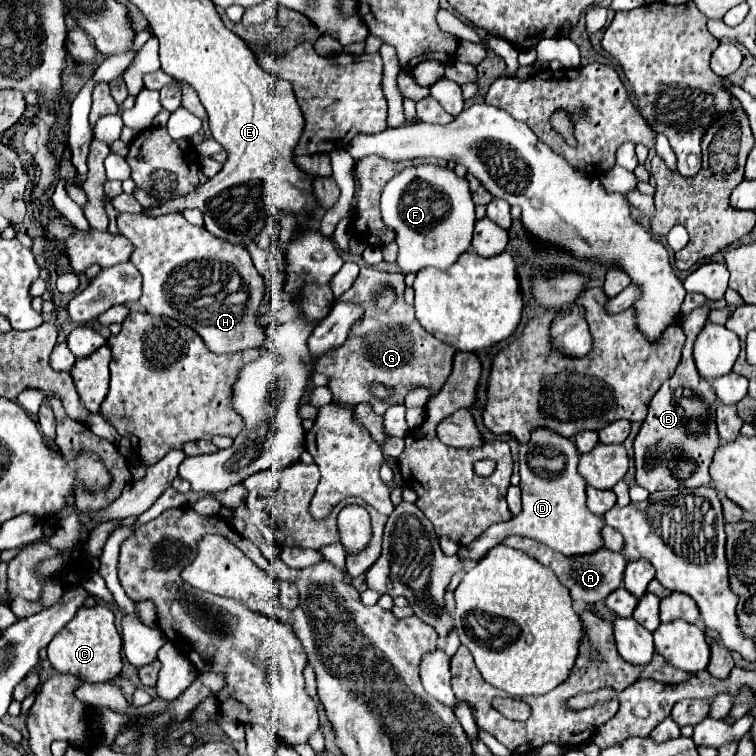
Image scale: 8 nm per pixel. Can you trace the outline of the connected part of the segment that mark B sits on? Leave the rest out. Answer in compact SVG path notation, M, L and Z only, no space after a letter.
M696 308L688 316L682 318L682 328L686 332L686 344L682 348L682 360L680 360L674 376L670 376L670 380L666 380L666 384L662 384L658 388L658 392L654 394L654 398L650 400L648 416L646 416L638 436L634 440L636 484L646 488L648 492L656 492L656 490L664 490L664 488L672 488L672 490L698 488L698 486L710 484L708 468L712 464L712 456L714 456L716 448L720 446L718 430L716 430L716 424L714 424L716 394L714 394L714 388L698 374L694 358L692 358L692 344L694 344L698 332L704 328L706 320L708 320L708 308Z

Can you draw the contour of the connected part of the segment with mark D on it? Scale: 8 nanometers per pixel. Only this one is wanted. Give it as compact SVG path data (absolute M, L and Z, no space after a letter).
M534 428L530 442L518 442L520 458L520 490L522 490L522 512L504 524L490 526L482 536L470 542L466 548L458 548L458 558L462 564L470 566L480 560L486 550L500 544L506 536L518 534L546 544L548 548L562 552L566 556L596 552L604 546L600 528L604 522L600 516L592 514L586 506L586 480L578 474L578 450L572 438L558 436L548 428Z

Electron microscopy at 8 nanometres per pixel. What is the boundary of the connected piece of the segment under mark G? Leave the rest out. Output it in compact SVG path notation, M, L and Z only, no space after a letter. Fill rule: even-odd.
M362 268L356 282L350 290L346 290L336 302L354 302L362 304L366 308L362 320L350 328L350 336L342 344L342 360L326 360L316 362L316 372L322 372L328 376L328 388L332 392L332 402L356 406L356 404L370 404L374 412L384 414L390 406L402 404L404 396L412 392L414 388L428 388L434 396L442 384L446 382L450 370L452 370L452 356L454 348L450 344L440 342L438 338L430 336L418 324L414 316L414 306L408 306L404 300L404 276L400 272L382 272L376 268ZM378 284L392 284L398 298L386 312L374 310L374 306L366 304L370 298L370 292L378 288ZM370 382L382 382L386 386L394 388L394 396L388 402L380 402L368 394Z

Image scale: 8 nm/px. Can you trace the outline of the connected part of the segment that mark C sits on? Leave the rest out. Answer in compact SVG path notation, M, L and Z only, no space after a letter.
M98 604L92 608L82 606L76 616L54 636L48 644L48 660L62 674L74 674L84 682L110 682L122 670L120 658L122 638L114 624L114 614L108 606Z

